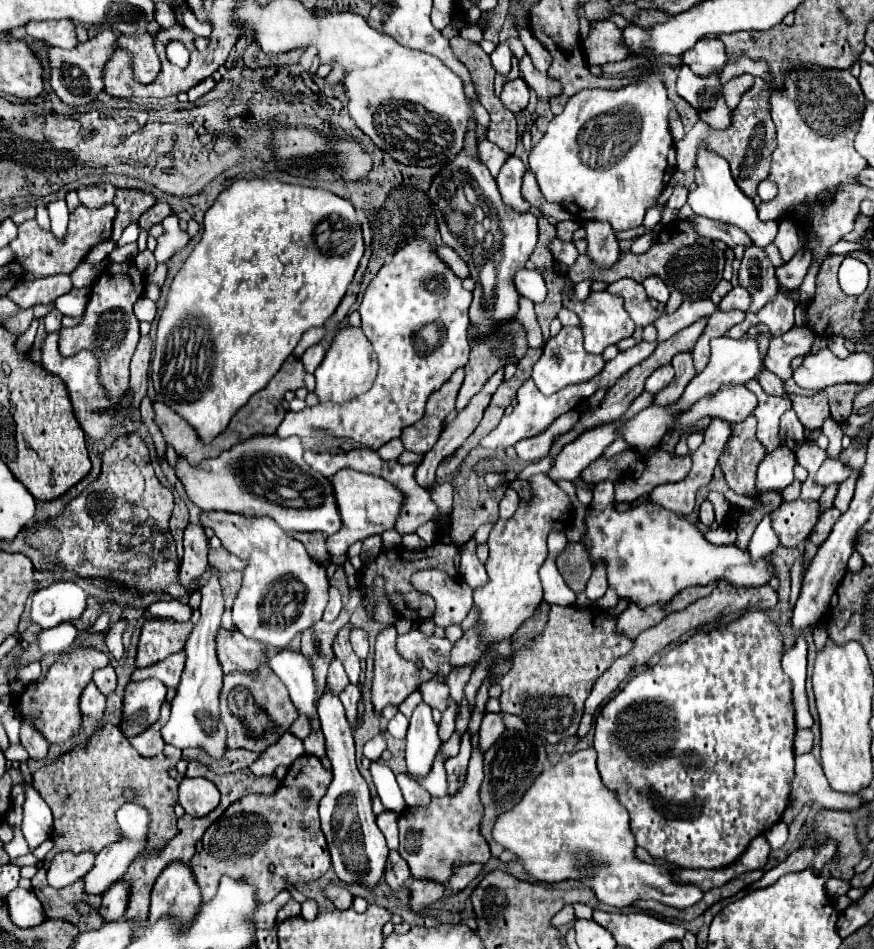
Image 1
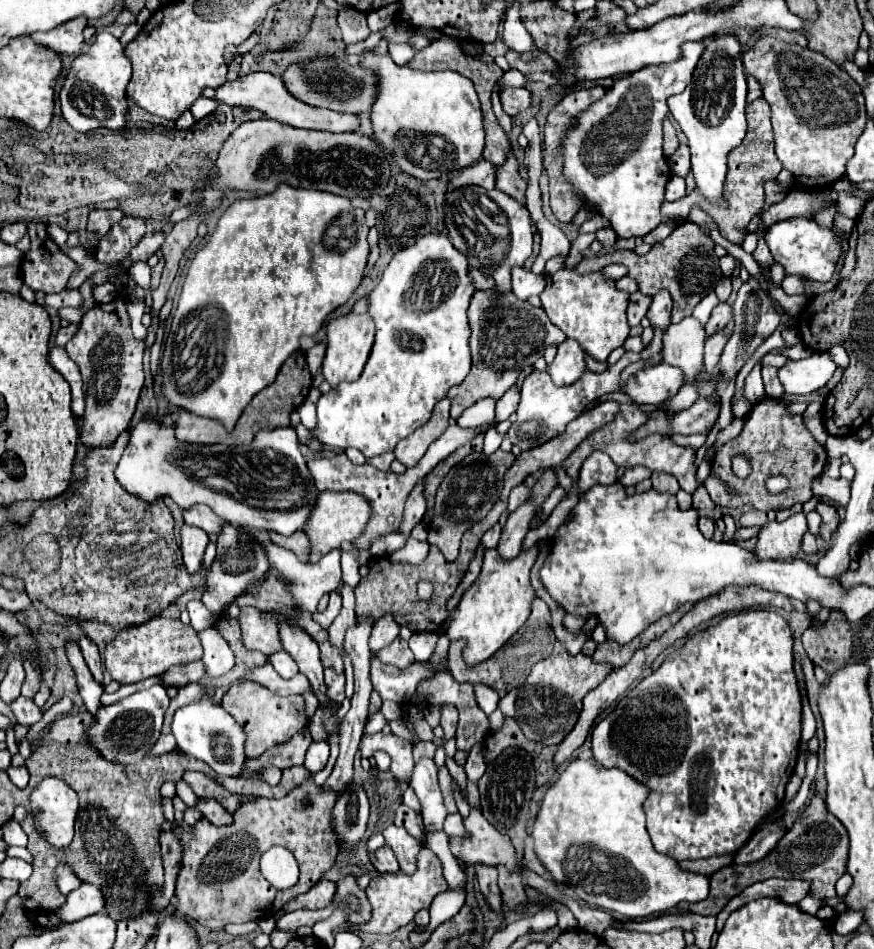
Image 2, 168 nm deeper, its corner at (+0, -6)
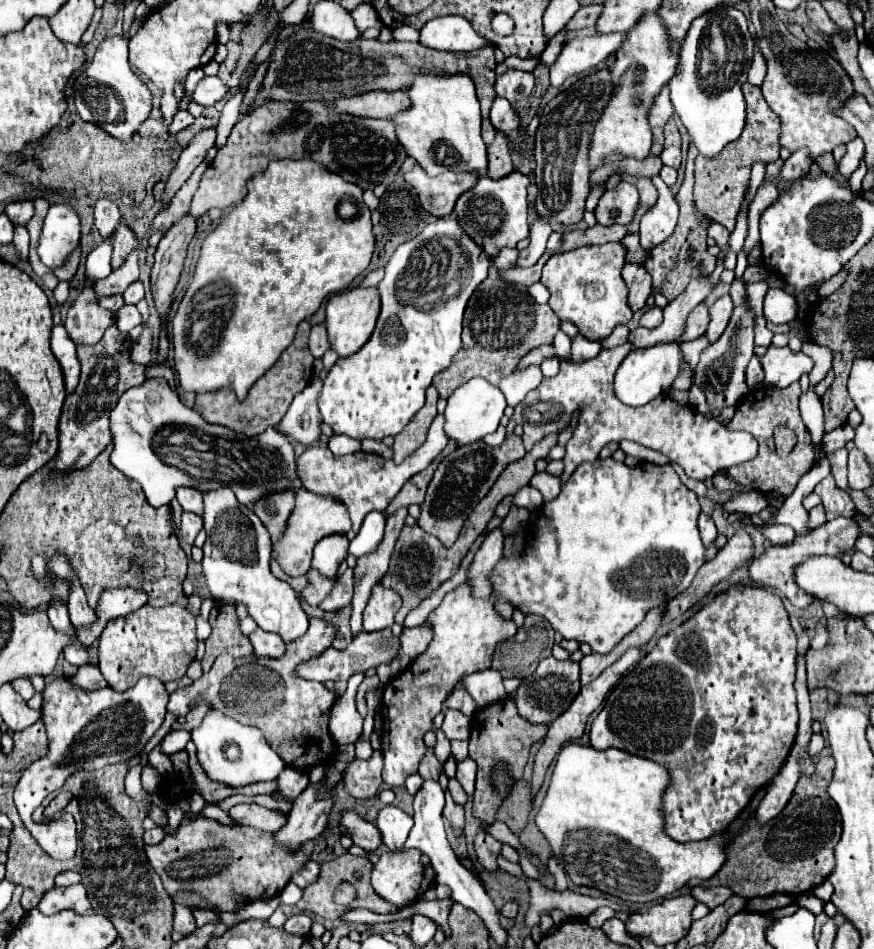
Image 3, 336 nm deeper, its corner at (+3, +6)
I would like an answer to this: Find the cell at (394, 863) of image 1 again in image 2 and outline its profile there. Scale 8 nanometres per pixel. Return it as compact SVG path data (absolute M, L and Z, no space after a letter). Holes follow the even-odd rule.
M383 846L379 850L375 850L371 854L371 862L373 866L381 872L381 874L387 874L387 872L401 872L399 864L397 864L397 858L393 856L393 850L389 850L389 846Z

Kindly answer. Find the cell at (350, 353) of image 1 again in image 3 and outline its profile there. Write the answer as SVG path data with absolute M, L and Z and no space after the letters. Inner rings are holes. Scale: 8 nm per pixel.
M356 286L356 288L334 294L326 304L326 328L330 334L332 350L336 350L340 356L350 356L356 350L360 350L360 346L366 344L370 334L374 332L378 310L380 310L378 288Z

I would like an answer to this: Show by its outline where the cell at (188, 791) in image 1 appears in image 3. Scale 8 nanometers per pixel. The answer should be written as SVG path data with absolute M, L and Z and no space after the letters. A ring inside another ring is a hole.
M238 804L230 810L230 816L240 826L252 826L266 832L278 832L288 820L280 810L270 810L258 804Z

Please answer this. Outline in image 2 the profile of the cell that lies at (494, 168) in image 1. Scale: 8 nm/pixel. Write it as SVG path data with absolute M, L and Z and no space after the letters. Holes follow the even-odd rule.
M481 158L481 162L467 166L459 176L451 180L451 188L461 188L469 184L477 184L487 190L495 188L495 166L491 162L485 162L485 158Z

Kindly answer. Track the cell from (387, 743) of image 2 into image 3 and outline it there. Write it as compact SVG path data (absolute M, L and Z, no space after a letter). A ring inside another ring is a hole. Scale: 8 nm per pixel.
M460 584L448 592L442 604L428 616L426 624L434 632L426 652L390 680L382 694L382 780L388 788L402 786L410 774L418 772L420 760L426 754L424 734L432 730L432 718L442 710L454 686L472 672L488 670L496 644L516 634L514 622L500 618L490 600L472 598L468 584Z

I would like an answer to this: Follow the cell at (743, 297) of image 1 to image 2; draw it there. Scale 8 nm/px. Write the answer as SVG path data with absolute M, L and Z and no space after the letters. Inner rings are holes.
M725 302L723 304L717 304L713 308L713 312L711 312L711 318L709 318L707 326L705 326L707 336L723 330L727 326L727 322L731 322L731 320L733 320L733 308L729 304L725 304Z

